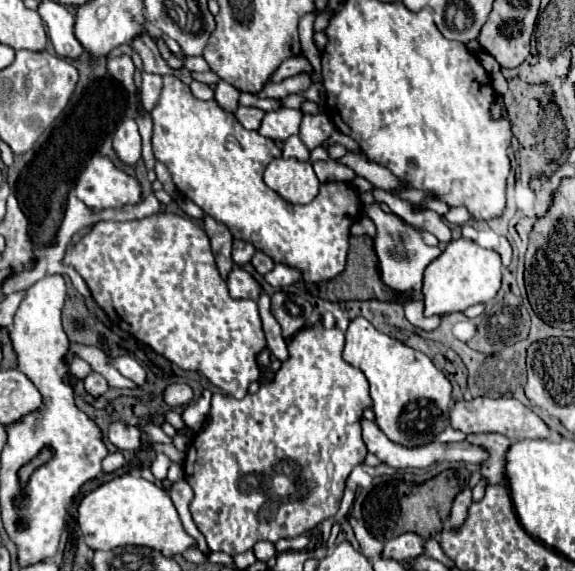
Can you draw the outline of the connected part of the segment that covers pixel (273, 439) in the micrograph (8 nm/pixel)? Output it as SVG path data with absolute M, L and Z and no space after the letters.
M314 325L302 329L288 343L288 361L282 363L274 381L262 385L258 393L244 399L212 395L210 421L196 435L184 459L186 481L194 491L190 513L212 551L238 555L258 541L274 543L282 537L298 537L336 515L350 471L368 453L360 437L358 419L362 409L372 405L364 373L342 359L342 349L344 333L338 327L324 329Z

